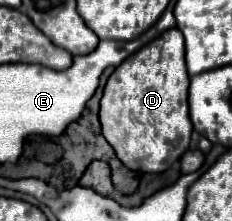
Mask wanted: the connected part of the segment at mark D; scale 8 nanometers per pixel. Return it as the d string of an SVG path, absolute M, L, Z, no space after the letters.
M176 27L164 31L164 35L144 45L114 69L106 81L100 101L100 123L102 135L114 147L118 159L132 171L162 173L188 149L192 135L192 123L188 115L188 71L184 61L184 37Z

